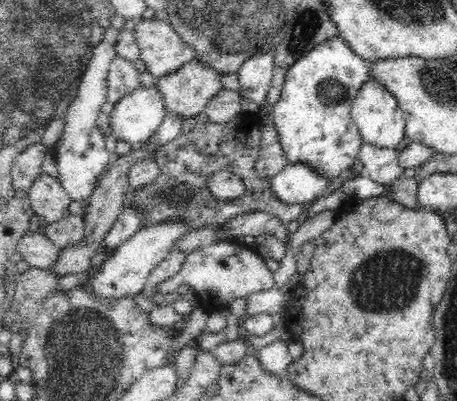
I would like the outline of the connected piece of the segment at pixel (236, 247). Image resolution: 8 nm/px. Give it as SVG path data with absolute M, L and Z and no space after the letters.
M239 241L215 242L194 249L188 255L182 269L171 279L165 279L157 285L159 298L177 292L181 285L187 285L195 294L200 307L208 314L229 308L229 303L239 298L247 298L251 293L276 288L275 277L255 251L255 246L248 246Z

